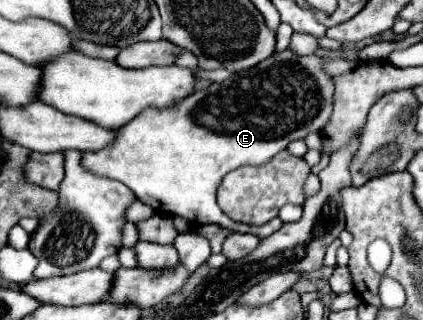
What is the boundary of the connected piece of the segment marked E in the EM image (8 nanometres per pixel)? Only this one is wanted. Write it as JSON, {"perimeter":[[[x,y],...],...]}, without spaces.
{"perimeter":[[[291,50],[273,54],[273,58],[257,64],[247,72],[235,74],[223,84],[211,84],[207,90],[195,92],[167,108],[145,108],[141,116],[127,122],[123,128],[115,130],[115,144],[107,144],[99,152],[83,152],[83,168],[95,172],[103,178],[113,178],[123,182],[135,192],[135,196],[169,216],[181,216],[195,226],[219,224],[231,232],[247,232],[259,238],[267,238],[281,228],[281,220],[271,220],[263,226],[249,226],[233,222],[219,210],[217,186],[223,176],[241,166],[263,166],[277,152],[285,150],[289,142],[305,138],[309,132],[319,132],[327,124],[333,108],[333,78],[321,70],[321,58],[317,56],[297,56]]]}

